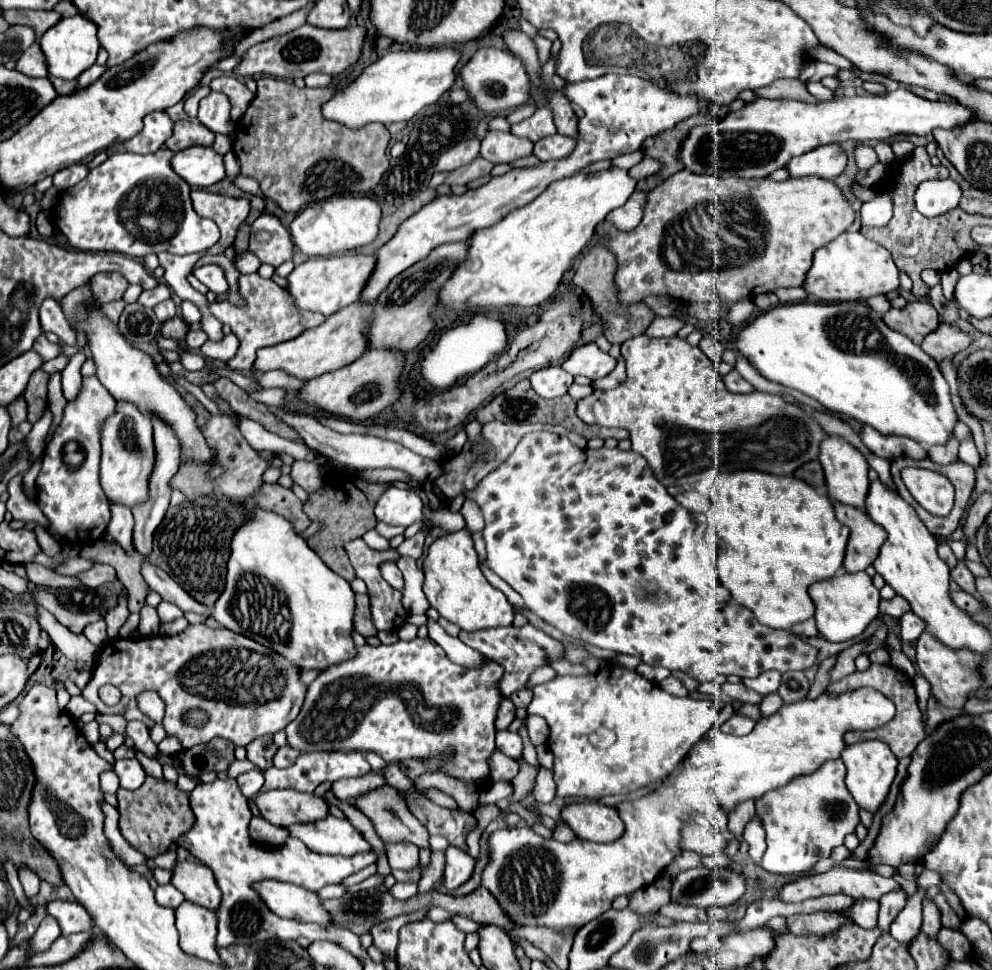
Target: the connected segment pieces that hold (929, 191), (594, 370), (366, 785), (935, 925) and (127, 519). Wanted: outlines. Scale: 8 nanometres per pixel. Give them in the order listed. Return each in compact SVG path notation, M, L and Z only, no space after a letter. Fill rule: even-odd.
M928 180L918 186L918 192L914 196L916 208L924 216L940 216L952 208L958 206L962 196L960 186L952 180Z
M588 342L576 346L562 362L562 368L572 376L588 376L590 380L596 380L608 376L616 368L616 360L608 352L602 352L596 342Z
M368 772L366 776L360 776L360 778L348 778L348 780L338 780L332 784L332 790L334 794L340 798L340 800L354 800L356 794L360 792L366 792L374 786L380 786L384 784L384 778L378 774L378 772Z
M932 886L926 890L926 898L922 902L924 906L924 920L920 926L920 934L924 932L928 938L934 938L938 934L938 930L942 928L942 912L940 908L932 902L932 896L938 894L938 886Z
M110 506L112 510L112 520L106 528L106 532L116 540L116 544L120 544L124 548L124 552L130 556L134 554L134 542L132 542L132 528L134 528L134 518L132 512L126 510L124 506Z

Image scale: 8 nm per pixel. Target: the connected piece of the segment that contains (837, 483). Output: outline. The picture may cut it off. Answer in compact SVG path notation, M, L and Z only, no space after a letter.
M826 436L822 442L820 442L820 454L818 454L818 460L824 468L824 474L826 474L826 484L828 484L828 496L842 502L842 504L850 504L850 506L864 506L864 500L866 500L866 494L868 494L868 462L866 458L862 456L862 452L852 446L848 440L840 438L840 436Z

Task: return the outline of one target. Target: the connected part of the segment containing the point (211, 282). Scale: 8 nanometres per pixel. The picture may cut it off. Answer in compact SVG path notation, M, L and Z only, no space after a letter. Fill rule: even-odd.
M206 264L193 271L194 276L200 280L210 292L226 292L228 290L228 282L224 278L224 272L220 266L216 264Z

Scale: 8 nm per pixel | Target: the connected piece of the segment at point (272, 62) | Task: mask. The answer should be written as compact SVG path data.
M304 24L290 34L276 36L268 42L260 42L252 46L248 52L244 52L242 62L234 68L234 74L240 74L240 76L266 74L266 76L280 76L280 78L298 78L298 76L304 78L310 72L324 72L324 74L336 76L358 60L364 34L366 30L360 26L342 28L342 30L322 30L322 28Z

